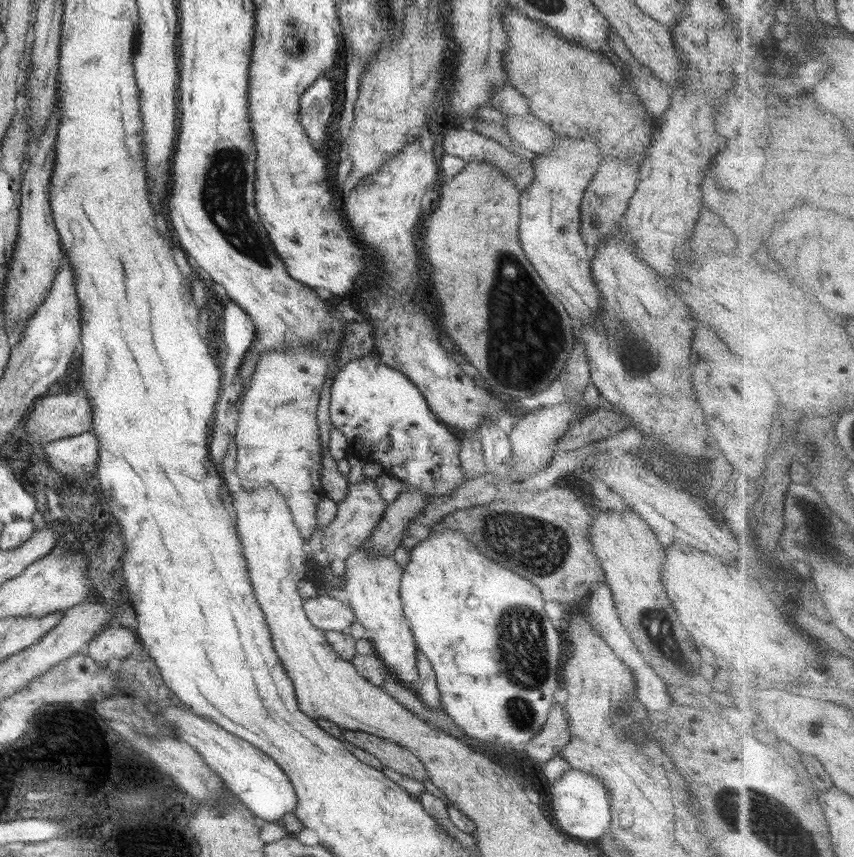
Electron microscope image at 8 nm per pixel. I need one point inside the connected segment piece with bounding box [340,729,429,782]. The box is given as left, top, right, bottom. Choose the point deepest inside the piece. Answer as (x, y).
(391, 755)

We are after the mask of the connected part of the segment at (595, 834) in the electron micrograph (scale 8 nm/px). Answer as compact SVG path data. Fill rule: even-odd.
M568 770L564 772L550 788L552 796L552 810L559 830L574 838L582 840L596 840L602 838L606 831L610 829L610 799L609 788L598 780L596 776L582 772L582 770Z

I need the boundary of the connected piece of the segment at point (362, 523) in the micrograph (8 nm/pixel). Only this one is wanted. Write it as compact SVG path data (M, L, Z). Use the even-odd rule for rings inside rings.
M364 475L361 482L349 483L347 495L344 500L337 503L335 519L323 530L322 540L330 540L330 547L324 548L322 554L312 555L315 559L314 568L322 570L330 567L333 560L345 560L345 558L364 541L368 541L375 528L383 517L387 504L378 491L376 479Z

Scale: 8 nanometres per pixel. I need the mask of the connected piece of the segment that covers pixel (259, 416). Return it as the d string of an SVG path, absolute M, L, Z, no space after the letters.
M298 345L297 347L286 347L285 349L272 349L263 352L263 355L260 355L260 358L257 360L257 365L255 371L252 373L248 390L246 390L246 396L244 400L241 400L240 412L238 416L238 426L236 435L233 440L236 443L237 448L237 457L236 457L236 468L235 472L242 482L244 488L258 488L258 486L267 487L268 485L277 488L277 491L280 491L280 494L286 499L286 504L292 513L293 519L295 520L296 526L302 534L302 538L305 541L310 540L316 528L316 507L318 502L326 496L326 493L323 491L320 482L320 471L321 471L321 460L322 460L322 447L320 446L320 433L318 421L316 418L318 402L320 402L320 390L322 390L322 384L326 380L326 372L328 372L328 362L327 358L322 352L322 350L316 348L314 345Z

